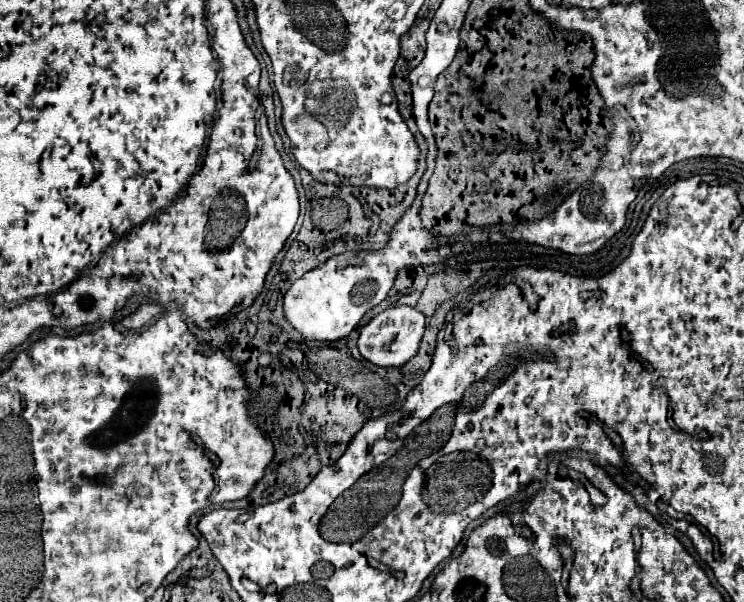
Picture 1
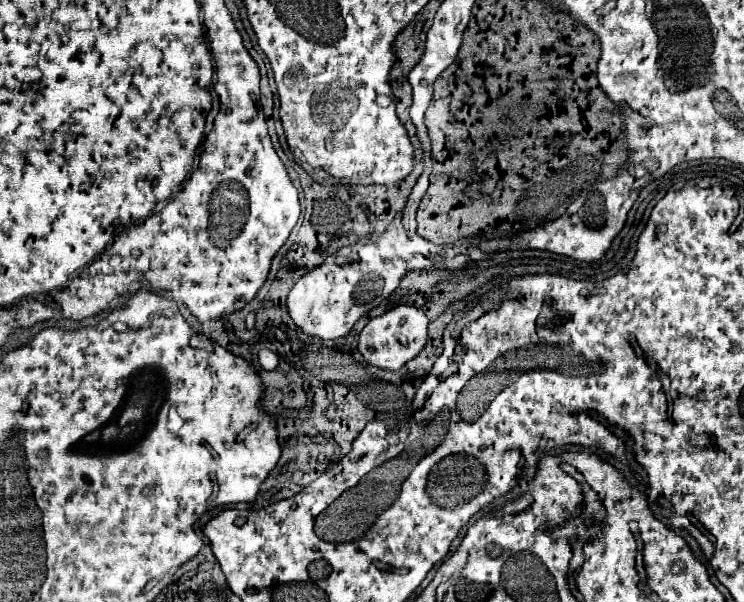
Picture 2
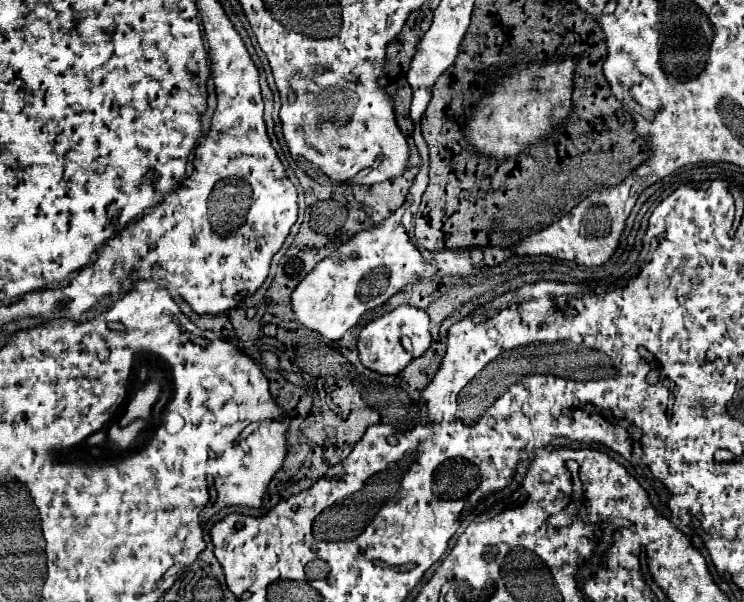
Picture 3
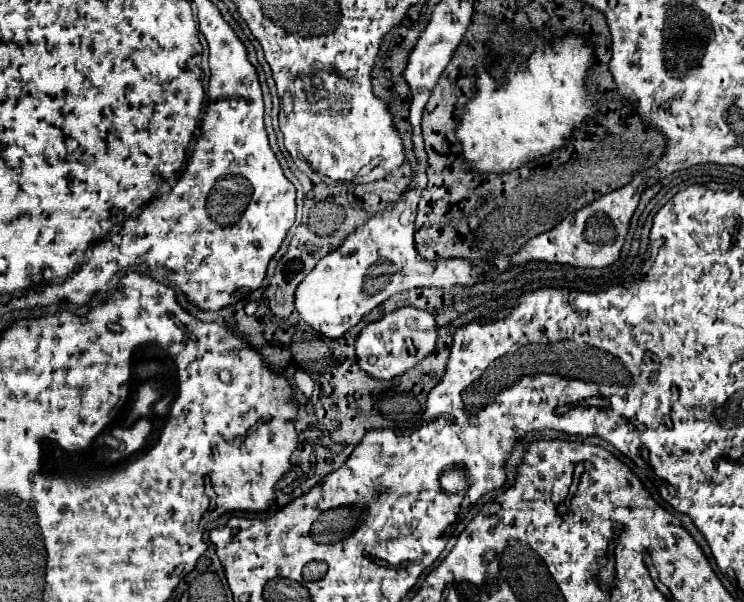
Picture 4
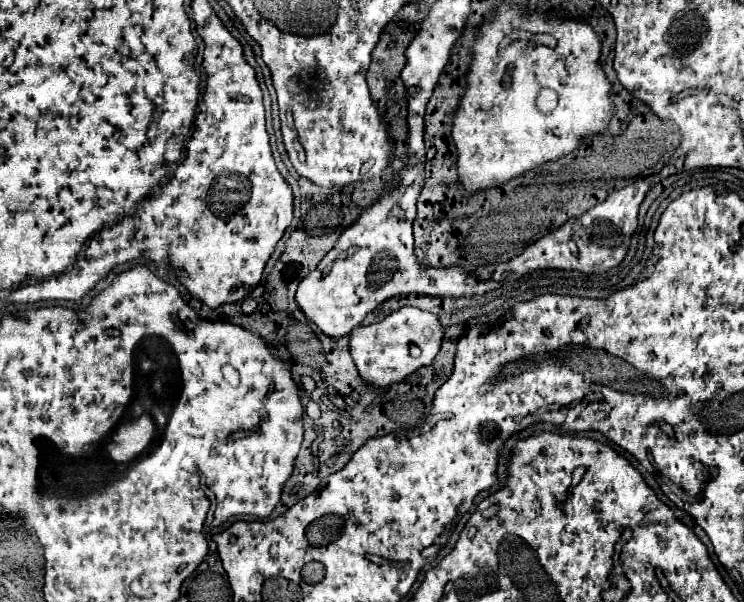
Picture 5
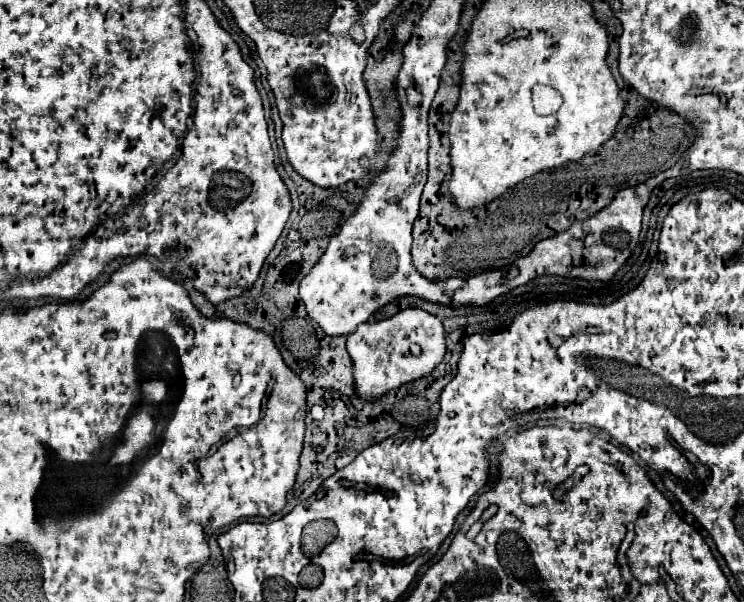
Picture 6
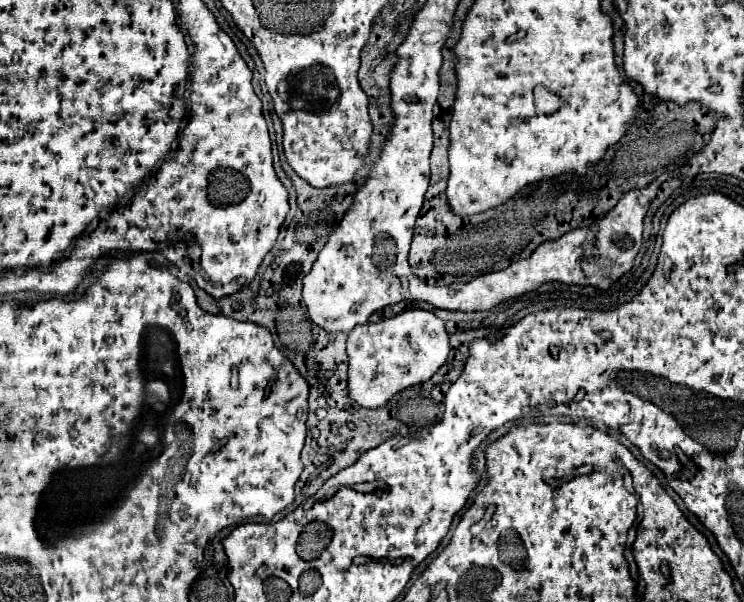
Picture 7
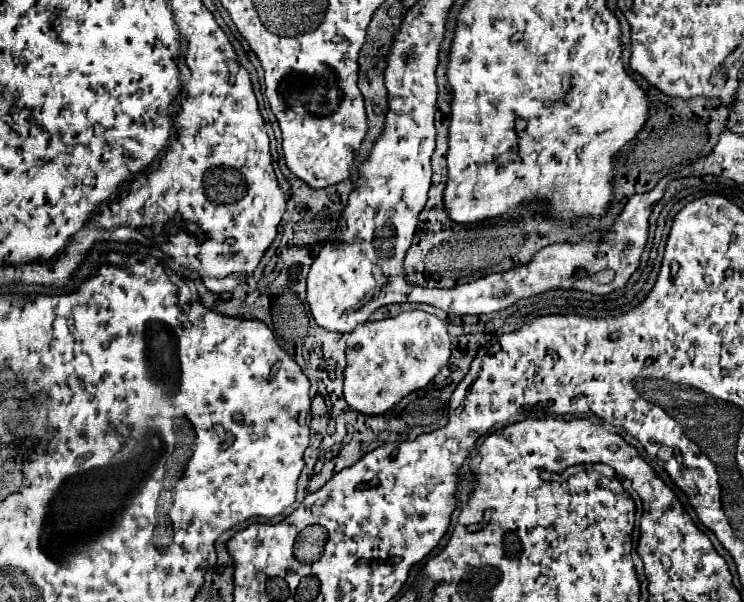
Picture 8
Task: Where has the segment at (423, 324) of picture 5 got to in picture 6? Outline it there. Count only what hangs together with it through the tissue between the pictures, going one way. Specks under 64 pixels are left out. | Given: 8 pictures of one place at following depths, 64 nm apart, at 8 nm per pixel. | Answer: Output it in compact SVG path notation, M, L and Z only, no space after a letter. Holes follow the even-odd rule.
M406 308L388 320L360 324L360 328L348 336L346 348L354 366L352 374L356 394L366 402L374 402L394 388L430 376L432 370L444 360L446 332L442 320L434 314L422 308Z

